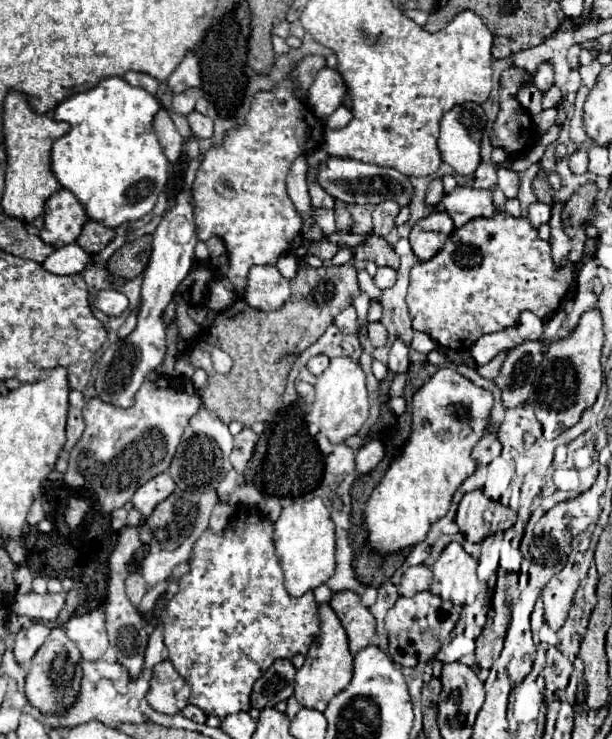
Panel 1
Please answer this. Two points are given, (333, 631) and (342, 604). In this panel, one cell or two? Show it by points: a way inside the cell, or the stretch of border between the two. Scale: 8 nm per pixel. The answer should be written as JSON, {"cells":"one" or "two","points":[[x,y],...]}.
{"cells":"two","points":[[329,603],[347,633],[349,648],[354,655]]}

